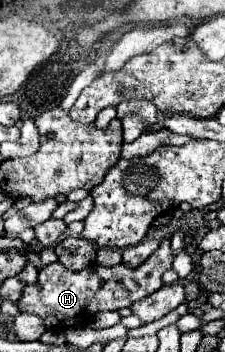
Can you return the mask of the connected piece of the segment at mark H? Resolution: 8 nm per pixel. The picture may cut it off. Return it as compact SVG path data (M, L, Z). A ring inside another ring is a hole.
M162 239L156 253L152 253L140 267L130 269L124 263L116 267L90 265L82 271L68 271L62 263L46 265L38 271L38 281L24 289L18 299L18 309L24 313L34 313L44 319L48 329L68 329L80 327L90 321L100 311L118 311L122 307L130 307L134 301L152 295L162 287L162 273L172 267L174 253L170 249L170 239Z

